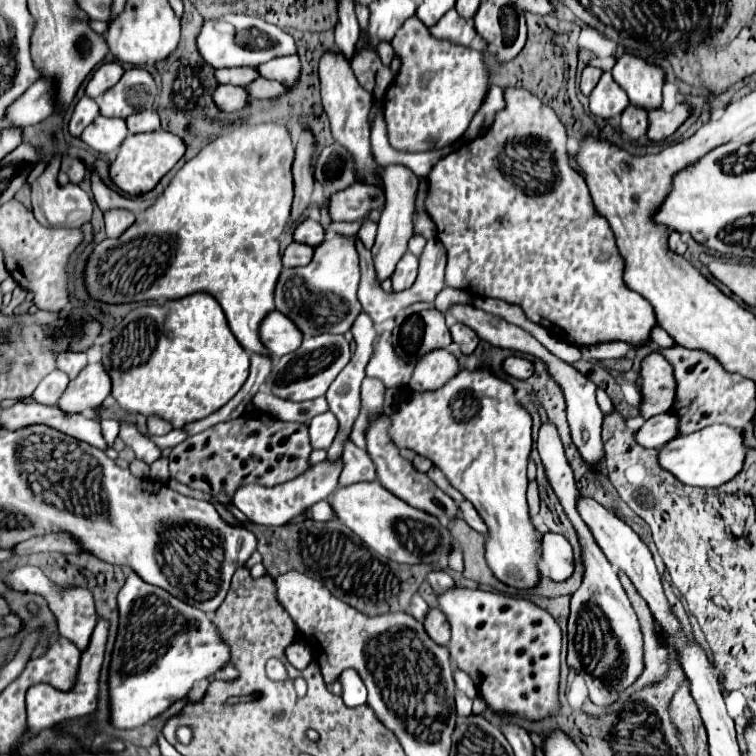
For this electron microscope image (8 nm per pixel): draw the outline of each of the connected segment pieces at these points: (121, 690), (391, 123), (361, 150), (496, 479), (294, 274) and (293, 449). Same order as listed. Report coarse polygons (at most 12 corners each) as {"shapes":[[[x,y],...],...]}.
{"shapes":[[[131,571],[111,723],[145,725],[231,647],[207,613]],[[415,15],[383,101],[391,145],[455,143],[491,87],[483,53]],[[349,61],[319,63],[333,137],[351,153],[359,181],[381,185],[371,153],[373,95]],[[487,369],[411,393],[397,447],[429,457],[489,529],[485,561],[541,579],[525,499],[531,415]],[[355,235],[281,271],[275,307],[305,337],[347,333],[363,311]],[[251,411],[173,447],[173,479],[211,495],[303,475],[305,423]]]}

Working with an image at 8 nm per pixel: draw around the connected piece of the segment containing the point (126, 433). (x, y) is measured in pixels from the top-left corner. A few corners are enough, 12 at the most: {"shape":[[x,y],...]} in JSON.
{"shape":[[121,425],[119,437],[145,463],[161,459],[161,449],[135,425]]}

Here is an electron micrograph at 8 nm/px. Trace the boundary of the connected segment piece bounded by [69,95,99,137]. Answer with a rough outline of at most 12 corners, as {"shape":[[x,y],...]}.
{"shape":[[87,95],[75,105],[69,133],[81,137],[99,115],[97,103]]}

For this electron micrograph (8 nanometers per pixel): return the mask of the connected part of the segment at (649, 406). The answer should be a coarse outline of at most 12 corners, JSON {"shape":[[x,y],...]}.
{"shape":[[661,353],[641,363],[645,419],[675,401],[671,363]]}

